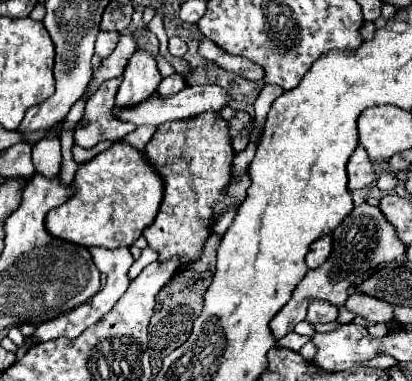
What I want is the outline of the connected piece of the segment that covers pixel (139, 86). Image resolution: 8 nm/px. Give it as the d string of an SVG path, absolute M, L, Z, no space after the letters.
M137 51L123 73L123 83L115 97L115 107L135 107L145 101L159 85L161 75L155 59L147 51Z

